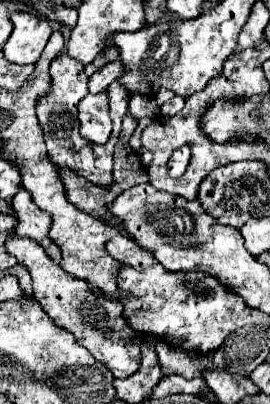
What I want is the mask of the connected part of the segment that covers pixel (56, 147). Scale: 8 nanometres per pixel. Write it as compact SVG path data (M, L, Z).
M61 52L53 62L51 62L51 92L45 94L37 102L37 118L41 122L41 128L45 132L45 142L47 142L47 152L49 160L57 166L67 166L71 172L77 172L91 180L93 184L111 184L113 176L113 146L117 144L119 132L121 132L121 120L127 112L127 102L129 102L129 92L121 84L111 84L109 86L109 102L111 102L111 120L113 120L113 132L107 144L93 144L85 140L79 134L79 120L77 120L77 104L79 100L89 92L87 90L87 74L85 66L79 60L73 60L65 52Z

